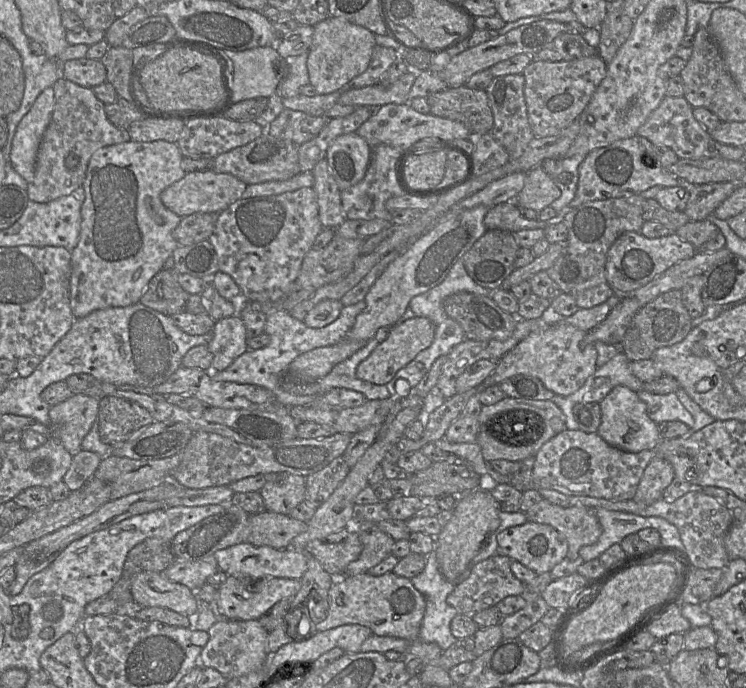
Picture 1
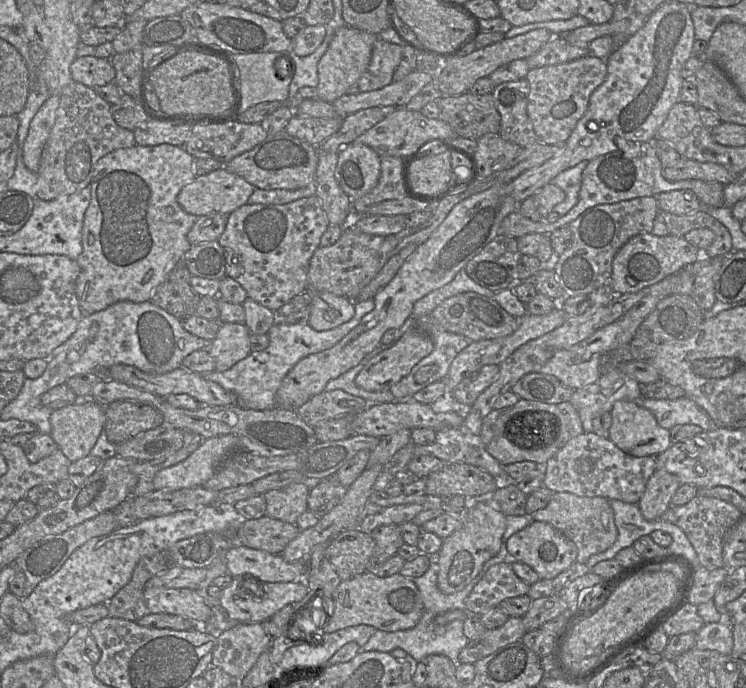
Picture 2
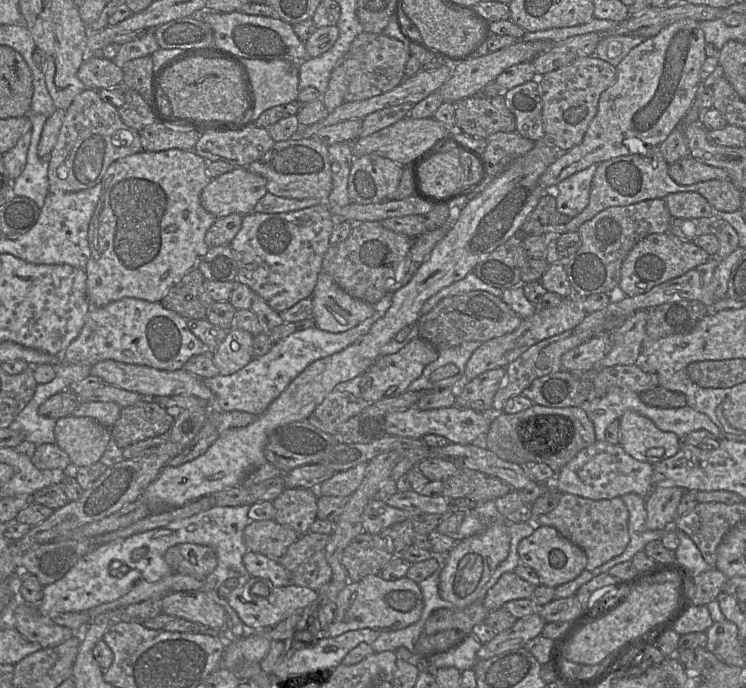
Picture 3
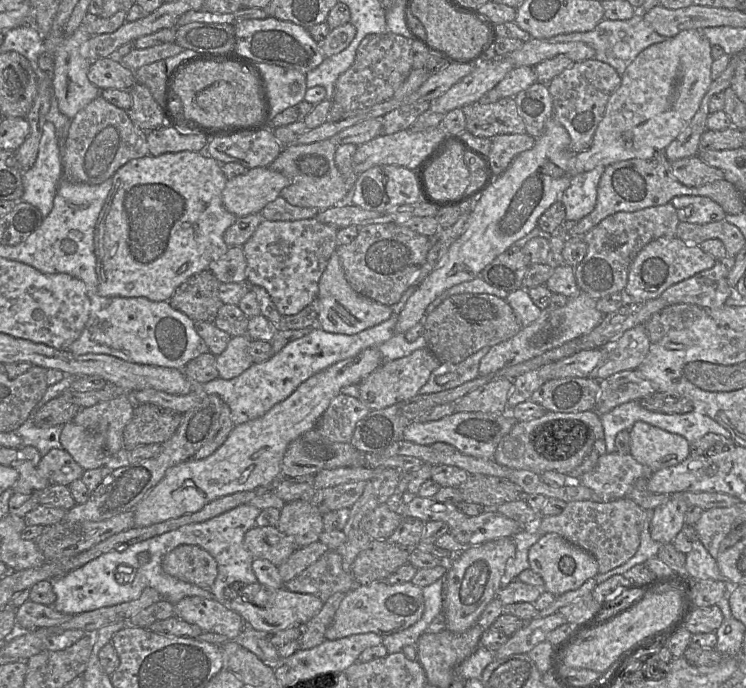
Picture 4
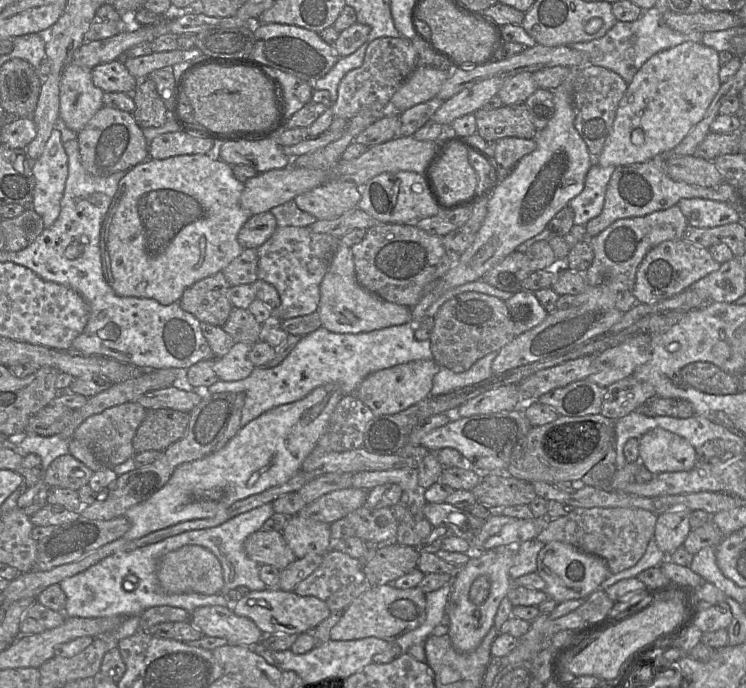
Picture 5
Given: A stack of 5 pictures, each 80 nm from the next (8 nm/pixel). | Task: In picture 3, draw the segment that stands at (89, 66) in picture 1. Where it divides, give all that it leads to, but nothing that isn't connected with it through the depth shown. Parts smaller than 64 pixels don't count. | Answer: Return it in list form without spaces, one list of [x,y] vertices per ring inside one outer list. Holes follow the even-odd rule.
[[[92,56],[83,61],[78,77],[86,88],[101,90],[123,88],[123,71],[113,61],[101,56]]]

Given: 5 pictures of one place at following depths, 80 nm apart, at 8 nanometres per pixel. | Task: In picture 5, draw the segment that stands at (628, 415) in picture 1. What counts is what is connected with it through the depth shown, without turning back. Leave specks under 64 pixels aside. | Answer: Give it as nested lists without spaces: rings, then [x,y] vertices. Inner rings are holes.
[[[655,428],[641,438],[639,461],[653,475],[688,471],[697,462],[696,449],[683,437],[662,428]]]

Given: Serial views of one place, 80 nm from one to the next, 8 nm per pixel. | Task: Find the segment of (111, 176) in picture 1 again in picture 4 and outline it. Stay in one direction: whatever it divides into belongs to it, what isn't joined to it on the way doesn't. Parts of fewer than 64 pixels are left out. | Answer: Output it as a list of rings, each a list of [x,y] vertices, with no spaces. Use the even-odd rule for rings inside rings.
[[[181,151],[165,153],[159,156],[147,155],[130,160],[118,169],[111,178],[112,188],[100,212],[94,233],[98,294],[103,297],[145,297],[152,301],[169,302],[179,285],[193,274],[208,270],[210,263],[218,260],[229,249],[229,246],[224,241],[224,234],[237,219],[223,205],[222,192],[227,180],[227,177],[222,172],[221,163],[208,156],[205,152]]]

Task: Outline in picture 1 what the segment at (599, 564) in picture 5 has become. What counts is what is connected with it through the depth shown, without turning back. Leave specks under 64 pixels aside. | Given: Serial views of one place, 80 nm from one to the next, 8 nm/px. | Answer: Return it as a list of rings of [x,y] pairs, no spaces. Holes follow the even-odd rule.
[[[527,522],[496,532],[499,554],[514,559],[536,574],[551,572],[551,570],[568,556],[568,542],[554,527],[537,522]]]

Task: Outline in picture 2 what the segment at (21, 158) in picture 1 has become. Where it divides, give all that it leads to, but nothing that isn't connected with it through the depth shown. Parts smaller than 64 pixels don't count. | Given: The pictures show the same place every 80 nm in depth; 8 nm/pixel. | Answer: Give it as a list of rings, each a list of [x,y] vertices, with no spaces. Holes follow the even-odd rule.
[[[51,94],[30,123],[21,148],[21,157],[30,171],[37,172],[39,169],[42,151],[55,123],[58,106],[59,96]]]

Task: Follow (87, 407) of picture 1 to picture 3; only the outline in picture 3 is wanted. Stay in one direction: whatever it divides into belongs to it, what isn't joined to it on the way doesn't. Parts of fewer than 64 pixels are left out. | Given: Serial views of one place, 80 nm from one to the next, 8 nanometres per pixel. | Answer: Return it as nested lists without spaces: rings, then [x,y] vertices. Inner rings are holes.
[[[70,415],[56,420],[56,444],[68,454],[74,467],[100,461],[111,441],[110,430],[90,417]]]

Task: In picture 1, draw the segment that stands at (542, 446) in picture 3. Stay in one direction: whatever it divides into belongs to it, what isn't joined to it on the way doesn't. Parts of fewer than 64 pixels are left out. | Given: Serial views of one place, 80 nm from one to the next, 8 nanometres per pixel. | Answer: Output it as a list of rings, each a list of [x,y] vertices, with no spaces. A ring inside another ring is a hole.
[[[506,397],[493,405],[483,405],[479,422],[477,443],[488,462],[498,459],[521,461],[534,458],[547,441],[567,429],[566,417],[554,402],[526,398]],[[494,437],[507,437],[507,442],[501,443]]]

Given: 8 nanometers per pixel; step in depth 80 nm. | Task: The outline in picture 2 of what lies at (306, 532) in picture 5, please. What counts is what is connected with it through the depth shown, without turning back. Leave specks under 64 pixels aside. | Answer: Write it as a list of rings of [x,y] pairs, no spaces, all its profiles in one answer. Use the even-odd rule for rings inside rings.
[[[308,482],[293,483],[280,489],[267,491],[266,515],[290,524],[296,524],[298,517],[308,509]]]

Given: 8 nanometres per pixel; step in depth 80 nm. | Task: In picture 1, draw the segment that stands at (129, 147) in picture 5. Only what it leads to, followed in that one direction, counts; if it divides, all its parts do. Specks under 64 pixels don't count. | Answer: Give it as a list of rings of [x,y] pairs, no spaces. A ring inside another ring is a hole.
[[[63,77],[52,88],[55,94],[54,109],[38,149],[35,177],[27,188],[29,200],[34,202],[51,202],[71,194],[83,185],[89,160],[96,150],[131,140],[127,129],[117,128],[108,120],[105,104],[95,96],[91,88],[80,86]]]

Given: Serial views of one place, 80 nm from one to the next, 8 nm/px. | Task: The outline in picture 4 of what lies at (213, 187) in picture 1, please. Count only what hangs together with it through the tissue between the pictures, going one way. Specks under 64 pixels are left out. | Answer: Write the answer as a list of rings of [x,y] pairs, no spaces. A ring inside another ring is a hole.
[[[270,167],[248,169],[246,173],[227,180],[222,192],[223,205],[236,217],[260,213],[268,203],[280,196],[282,189],[287,187],[289,183],[288,177]]]

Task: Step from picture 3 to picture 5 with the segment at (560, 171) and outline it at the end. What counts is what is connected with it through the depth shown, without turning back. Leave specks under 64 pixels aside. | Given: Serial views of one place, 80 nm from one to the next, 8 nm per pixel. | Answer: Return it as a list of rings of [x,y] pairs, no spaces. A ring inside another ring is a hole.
[[[687,41],[649,58],[628,84],[602,152],[594,164],[602,167],[644,163],[666,156],[704,118],[721,86],[719,52]]]

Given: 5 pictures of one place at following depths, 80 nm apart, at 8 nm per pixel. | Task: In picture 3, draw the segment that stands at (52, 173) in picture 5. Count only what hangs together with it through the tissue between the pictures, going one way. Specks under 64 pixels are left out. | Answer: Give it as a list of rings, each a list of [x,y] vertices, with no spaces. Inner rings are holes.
[[[29,114],[31,122],[31,142],[28,149],[27,161],[22,173],[14,179],[13,193],[31,199],[41,208],[46,197],[50,193],[48,181],[48,158],[40,158],[37,154],[38,144],[41,138],[44,123],[48,117],[42,114]]]

